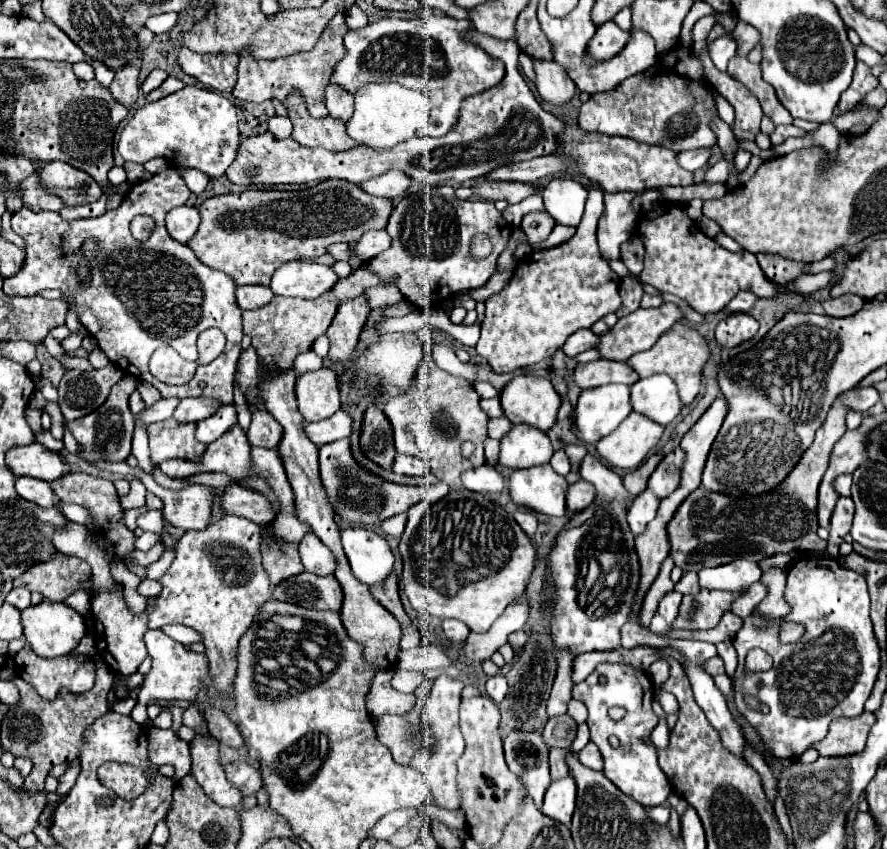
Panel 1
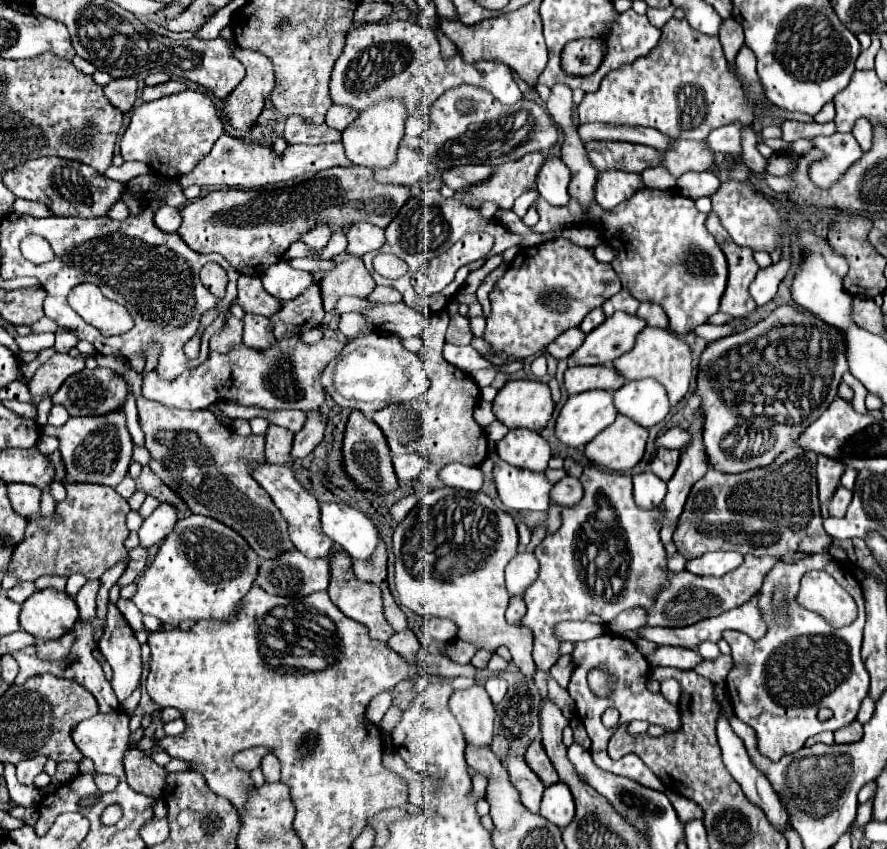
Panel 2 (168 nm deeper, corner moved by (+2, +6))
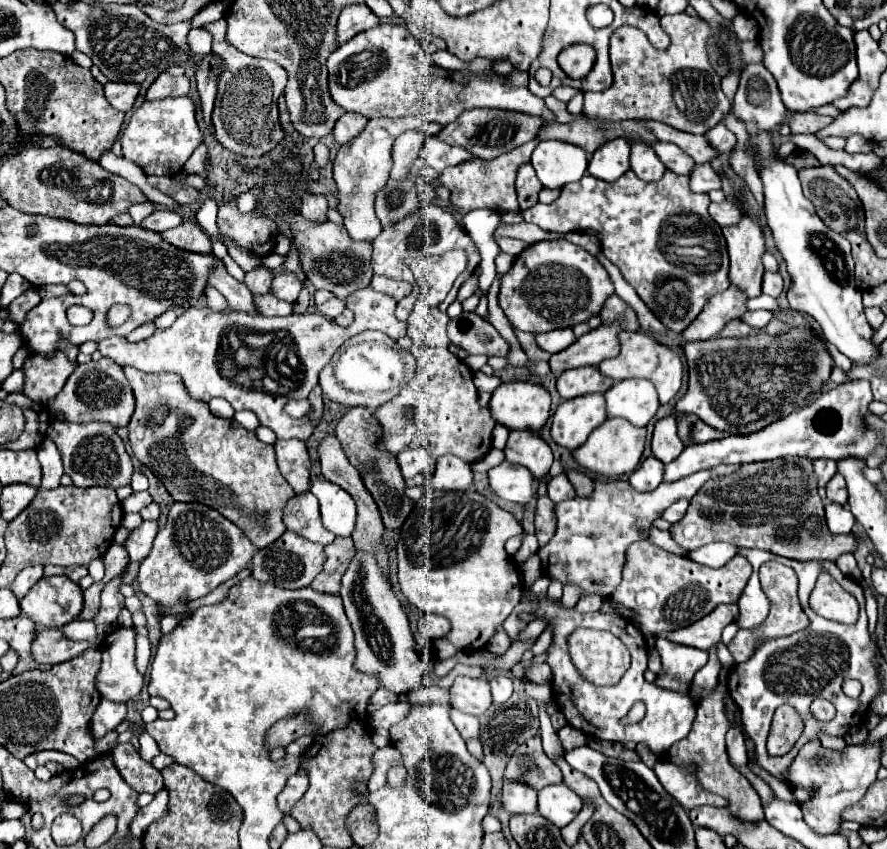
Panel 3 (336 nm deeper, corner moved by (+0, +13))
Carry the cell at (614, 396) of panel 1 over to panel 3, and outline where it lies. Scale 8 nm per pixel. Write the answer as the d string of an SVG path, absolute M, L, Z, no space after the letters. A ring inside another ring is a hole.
M581 395L579 399L563 401L551 425L551 437L557 445L567 449L581 447L589 433L607 419L603 395Z

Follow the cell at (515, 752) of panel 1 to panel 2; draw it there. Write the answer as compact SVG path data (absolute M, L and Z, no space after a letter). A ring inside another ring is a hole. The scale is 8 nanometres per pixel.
M523 756L507 758L505 768L509 772L509 782L519 790L519 802L529 812L539 812L539 802L545 786L533 772L529 772L529 766L525 766Z

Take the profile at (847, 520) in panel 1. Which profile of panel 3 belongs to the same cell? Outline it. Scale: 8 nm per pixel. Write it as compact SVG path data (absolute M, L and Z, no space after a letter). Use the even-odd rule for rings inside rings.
M835 475L829 483L827 483L827 499L839 505L847 503L847 487L845 487L845 479L843 475Z

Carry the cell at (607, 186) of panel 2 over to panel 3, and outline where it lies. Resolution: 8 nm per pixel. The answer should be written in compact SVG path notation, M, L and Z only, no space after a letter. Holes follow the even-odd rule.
M617 137L613 141L607 141L593 153L587 171L601 181L613 183L623 173L627 173L629 167L629 145L625 139Z

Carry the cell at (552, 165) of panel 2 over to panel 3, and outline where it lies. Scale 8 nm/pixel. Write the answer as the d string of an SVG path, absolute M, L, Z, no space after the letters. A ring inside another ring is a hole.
M541 141L531 157L539 181L547 189L561 189L577 181L587 171L587 153L565 141Z

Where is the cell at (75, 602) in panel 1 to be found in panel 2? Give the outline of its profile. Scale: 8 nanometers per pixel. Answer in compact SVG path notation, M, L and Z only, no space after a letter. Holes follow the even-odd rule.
M81 574L69 576L69 580L67 580L67 594L69 594L69 596L75 596L75 594L81 590L81 586L83 586L85 582L87 582L87 578L81 576Z

